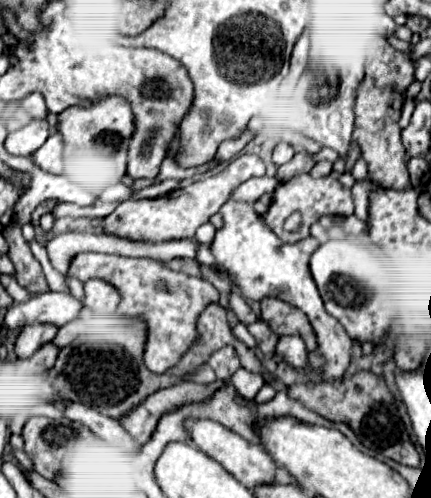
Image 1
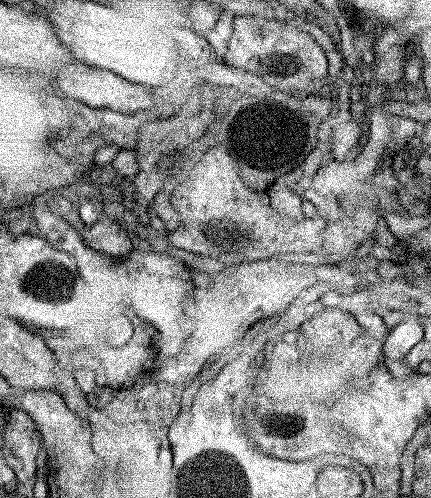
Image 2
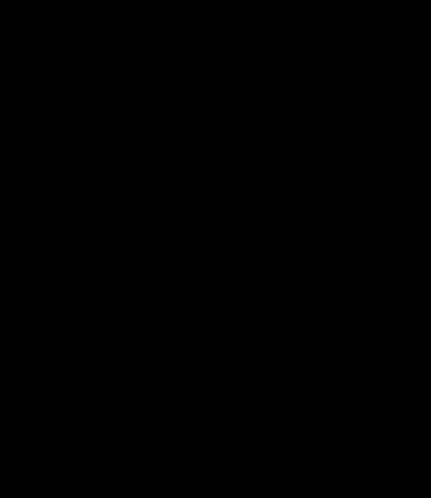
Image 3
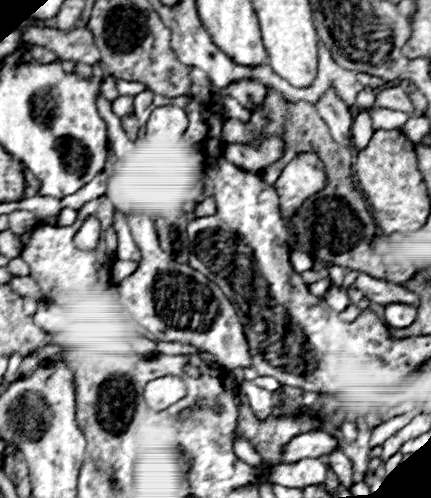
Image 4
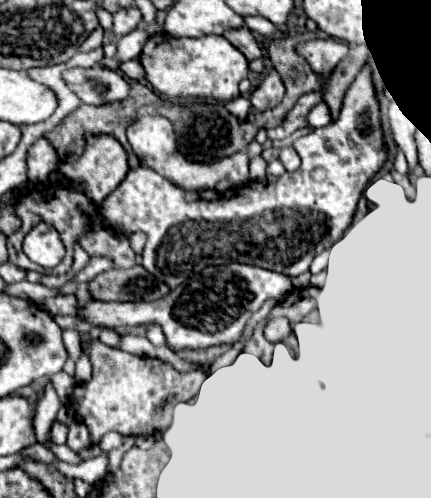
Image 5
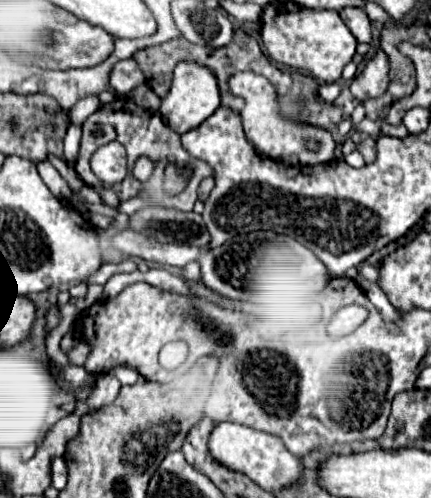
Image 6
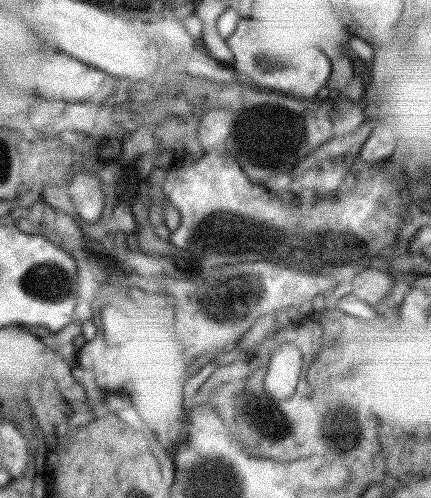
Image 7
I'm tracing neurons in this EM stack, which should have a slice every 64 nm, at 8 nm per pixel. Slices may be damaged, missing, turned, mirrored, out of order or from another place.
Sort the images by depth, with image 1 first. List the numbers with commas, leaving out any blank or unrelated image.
1, 2, 7, 4, 5, 6

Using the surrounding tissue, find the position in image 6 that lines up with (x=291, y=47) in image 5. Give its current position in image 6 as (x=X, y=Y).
(x=405, y=48)

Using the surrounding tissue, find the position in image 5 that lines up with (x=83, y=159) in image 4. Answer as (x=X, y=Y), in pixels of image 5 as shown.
(x=39, y=334)

